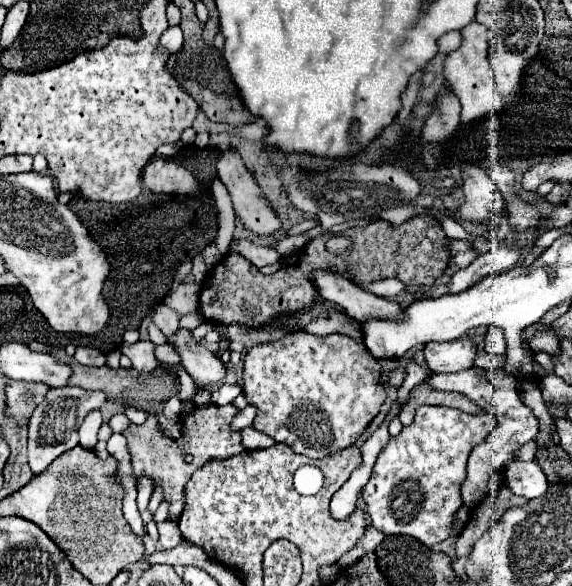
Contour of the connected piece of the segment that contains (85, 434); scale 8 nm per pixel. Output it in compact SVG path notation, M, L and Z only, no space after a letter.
M91 411L89 417L85 417L83 423L81 423L81 427L77 429L77 433L79 433L79 445L87 447L87 449L93 449L97 445L97 431L99 431L101 425L103 425L101 411Z

